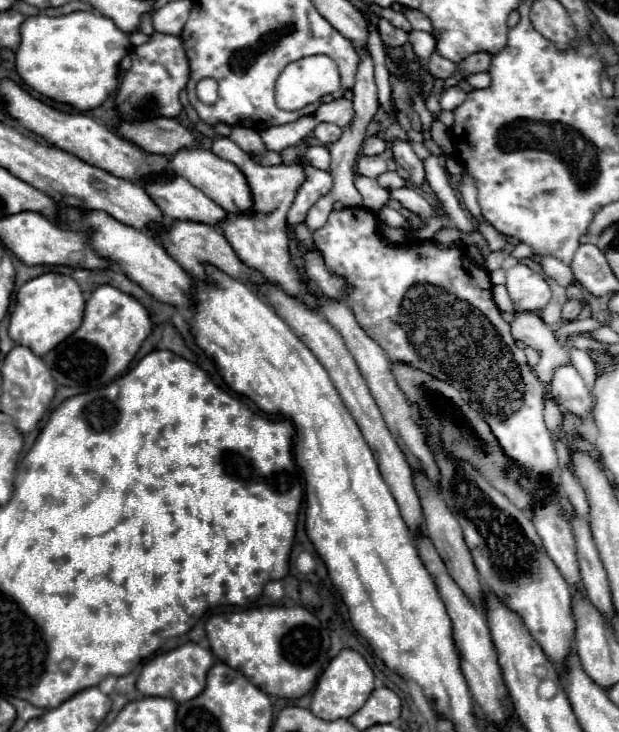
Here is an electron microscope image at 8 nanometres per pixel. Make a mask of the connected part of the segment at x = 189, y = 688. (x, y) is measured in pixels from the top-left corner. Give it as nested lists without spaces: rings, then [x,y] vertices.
[[[190,641],[182,647],[156,655],[152,661],[148,661],[136,681],[136,687],[146,697],[172,697],[174,701],[184,703],[202,693],[206,685],[206,673],[212,667],[212,663],[214,663],[212,651]]]

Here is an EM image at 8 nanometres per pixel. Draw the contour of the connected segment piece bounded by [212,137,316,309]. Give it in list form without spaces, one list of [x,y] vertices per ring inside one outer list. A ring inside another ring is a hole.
[[[218,137],[212,143],[212,151],[226,161],[232,161],[246,177],[248,187],[252,189],[252,209],[248,213],[228,213],[224,221],[220,221],[220,231],[232,245],[234,253],[240,257],[240,261],[256,271],[260,271],[268,281],[276,281],[286,293],[292,293],[294,297],[300,297],[310,309],[316,309],[316,297],[312,297],[312,287],[296,273],[296,267],[292,265],[290,253],[288,253],[288,223],[286,213],[294,201],[296,189],[304,181],[302,167],[296,165],[278,165],[278,167],[264,167],[260,163],[254,163],[248,153],[244,153],[232,139]]]

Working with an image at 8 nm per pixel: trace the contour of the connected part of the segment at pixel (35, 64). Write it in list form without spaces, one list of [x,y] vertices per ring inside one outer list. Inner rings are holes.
[[[72,11],[58,17],[34,15],[24,21],[20,33],[22,33],[22,43],[16,51],[16,69],[20,77],[38,93],[54,101],[70,103],[80,111],[88,111],[102,105],[108,99],[108,95],[116,91],[120,61],[128,53],[130,41],[128,41],[128,35],[120,31],[112,19],[94,11]]]

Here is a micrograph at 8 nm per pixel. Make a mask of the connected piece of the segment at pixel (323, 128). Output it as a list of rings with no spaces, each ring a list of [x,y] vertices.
[[[320,123],[320,125],[314,129],[314,133],[316,133],[316,139],[318,139],[320,143],[330,145],[330,143],[334,143],[334,141],[340,139],[342,129],[340,129],[338,125],[334,125],[334,123]]]

